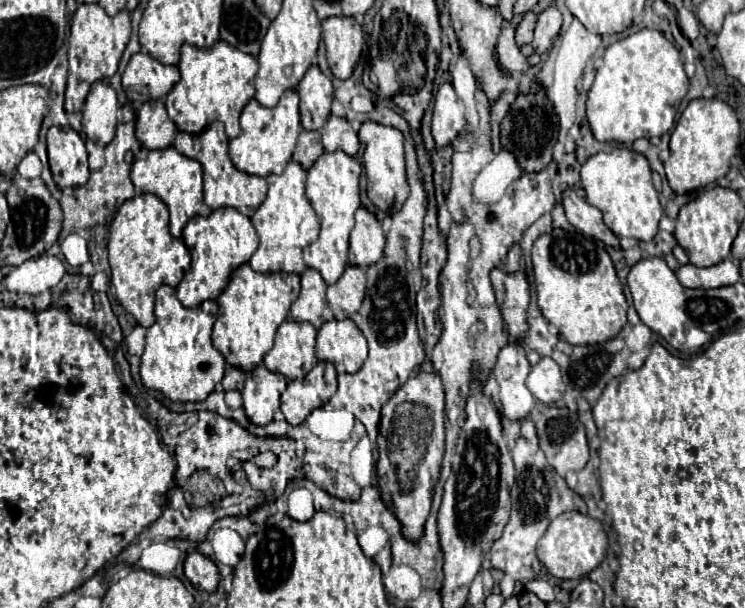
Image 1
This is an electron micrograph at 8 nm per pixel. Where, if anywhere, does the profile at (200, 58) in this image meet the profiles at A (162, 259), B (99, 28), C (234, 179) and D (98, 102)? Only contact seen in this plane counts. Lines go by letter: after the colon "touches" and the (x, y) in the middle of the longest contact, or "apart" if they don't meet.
A: apart
B: apart
C: touches (207, 127)
D: apart

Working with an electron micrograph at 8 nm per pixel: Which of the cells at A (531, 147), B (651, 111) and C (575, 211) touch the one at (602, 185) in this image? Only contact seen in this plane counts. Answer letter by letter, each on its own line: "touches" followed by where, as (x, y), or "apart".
A: apart
B: touches (623, 145)
C: touches (602, 216)

